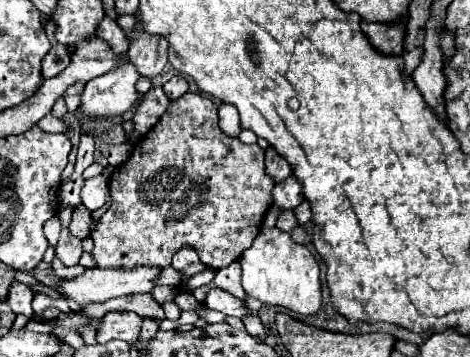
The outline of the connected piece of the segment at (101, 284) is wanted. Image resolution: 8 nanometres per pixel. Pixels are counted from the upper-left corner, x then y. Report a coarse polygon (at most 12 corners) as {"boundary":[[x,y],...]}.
{"boundary":[[160,267],[86,269],[62,281],[80,305],[150,293]]}

